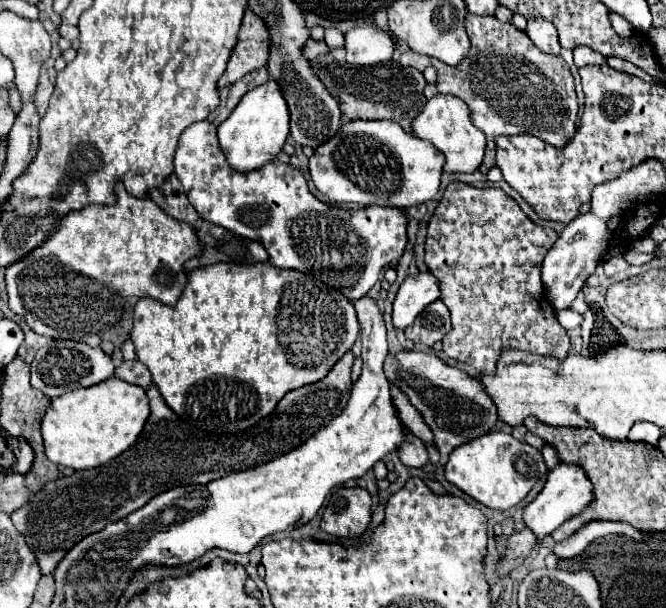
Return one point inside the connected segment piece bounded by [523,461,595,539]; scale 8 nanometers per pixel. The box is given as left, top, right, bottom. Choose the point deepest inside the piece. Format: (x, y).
(568, 491)

